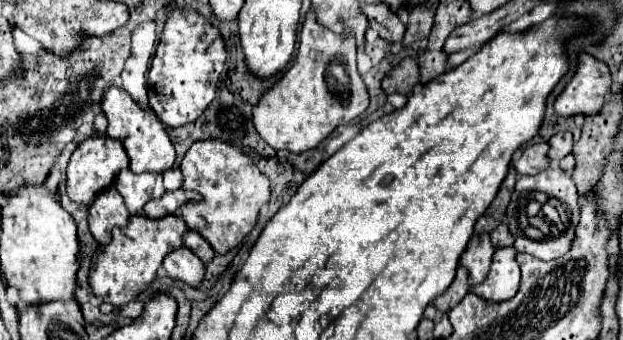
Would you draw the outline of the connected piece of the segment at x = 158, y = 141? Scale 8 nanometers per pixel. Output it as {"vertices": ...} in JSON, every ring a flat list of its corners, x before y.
{"vertices":[[114,85,114,87,108,87,108,91,104,91,102,111,108,117,108,135,122,141,122,145,124,145,128,157,130,157,130,169,134,173,144,173,144,171,162,173,162,171,172,167,172,163,176,159,172,141,166,133,164,123,156,117,156,113,152,109,140,107,128,95,128,91]]}

